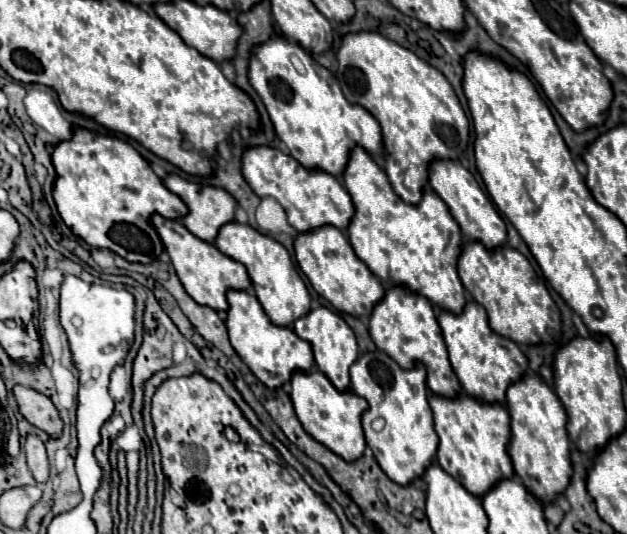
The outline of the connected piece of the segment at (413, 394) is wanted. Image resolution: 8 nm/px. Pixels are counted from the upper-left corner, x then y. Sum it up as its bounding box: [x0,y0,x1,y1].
[351,350,439,486]

